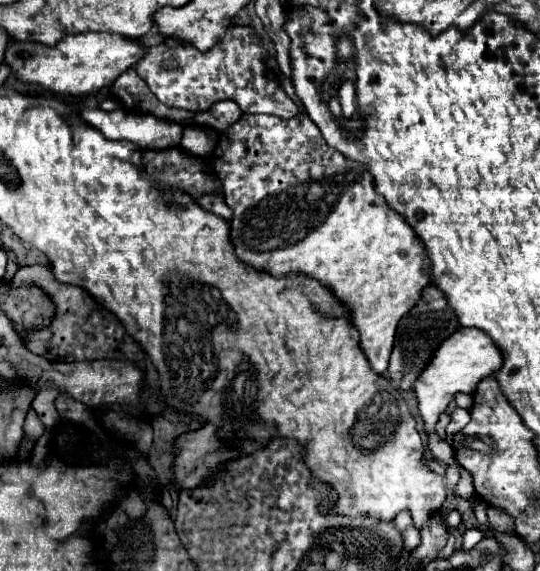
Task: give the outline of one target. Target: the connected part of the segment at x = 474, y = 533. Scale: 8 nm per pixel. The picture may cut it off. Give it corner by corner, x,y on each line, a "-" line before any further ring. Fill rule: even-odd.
466,529
464,535
462,535
462,549
464,549
464,551
466,551
466,549
470,551
470,549
482,539
482,535
484,535
484,533
478,531
478,529

